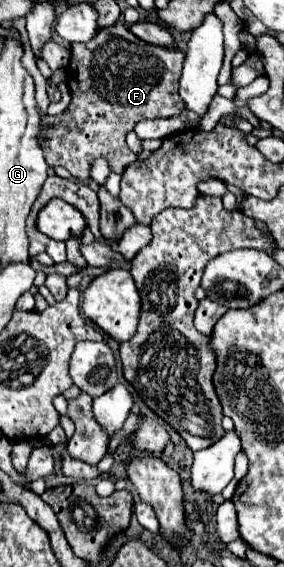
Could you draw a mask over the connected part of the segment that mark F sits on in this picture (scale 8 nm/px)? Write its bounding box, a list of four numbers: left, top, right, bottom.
[43,23,185,173]

